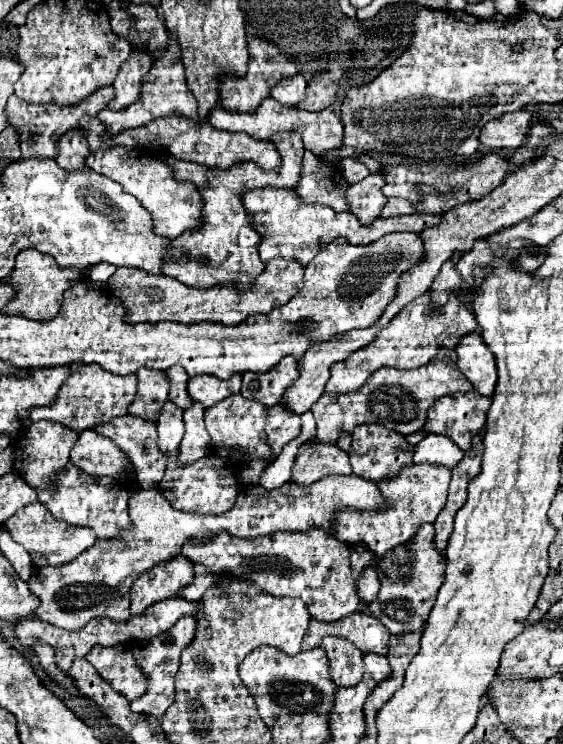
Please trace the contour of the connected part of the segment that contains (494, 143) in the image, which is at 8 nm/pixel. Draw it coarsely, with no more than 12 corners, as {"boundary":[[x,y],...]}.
{"boundary":[[528,108],[490,120],[480,142],[486,148],[520,148],[532,112]]}

